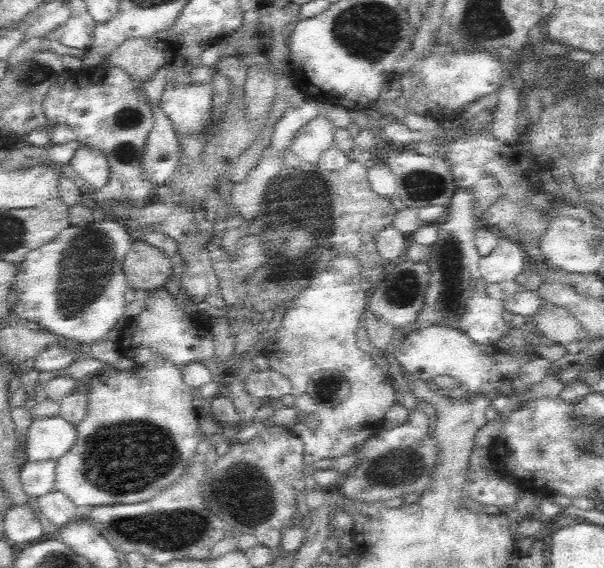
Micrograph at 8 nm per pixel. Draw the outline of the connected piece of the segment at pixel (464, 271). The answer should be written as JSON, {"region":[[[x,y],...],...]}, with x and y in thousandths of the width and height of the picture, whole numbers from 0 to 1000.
{"region":[[[760,331],[750,342],[747,359],[740,363],[743,377],[727,394],[727,419],[714,433],[714,447],[707,454],[707,465],[714,472],[710,507],[704,514],[704,539],[694,549],[690,581],[710,577],[710,570],[743,570],[750,577],[767,577],[767,585],[790,606],[820,613],[820,606],[839,592],[846,574],[833,563],[833,532],[813,528],[806,518],[806,496],[796,489],[793,479],[793,458],[800,454],[786,433],[786,415],[800,394],[800,387],[790,377],[790,359],[780,342],[780,335]]]}

